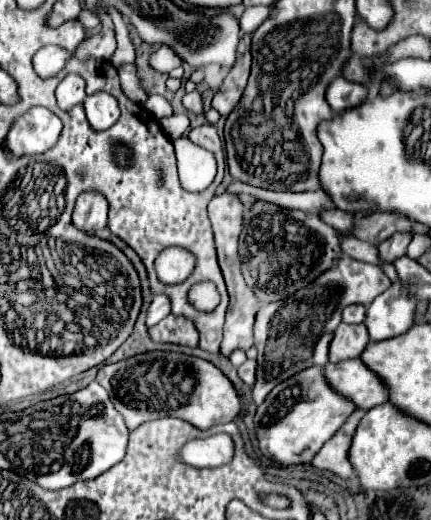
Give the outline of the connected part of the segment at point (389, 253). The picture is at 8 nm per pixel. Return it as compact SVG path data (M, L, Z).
M397 232L391 238L387 238L385 242L381 242L381 246L379 246L381 258L385 262L393 262L393 258L403 256L407 244L411 242L411 238L413 238L413 234L409 234L409 232Z

